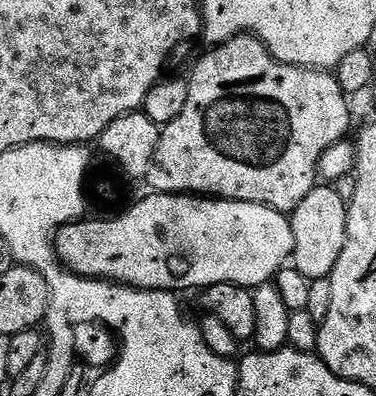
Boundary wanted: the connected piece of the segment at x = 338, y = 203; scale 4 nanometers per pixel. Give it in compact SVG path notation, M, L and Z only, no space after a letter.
M318 185L313 188L303 201L291 212L293 225L293 253L292 266L303 273L308 279L328 279L335 269L335 261L343 253L343 245L347 239L347 213L346 201L339 197L333 185Z

